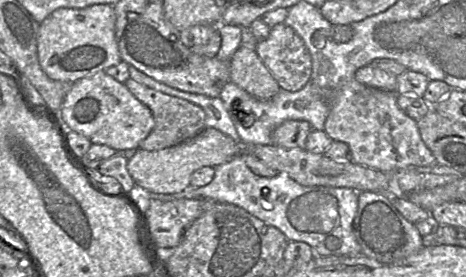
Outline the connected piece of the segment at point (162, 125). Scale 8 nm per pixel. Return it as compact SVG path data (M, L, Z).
M130 78L124 84L139 101L150 109L154 118L154 127L140 143L139 149L157 151L172 147L194 138L206 128L206 114L200 106L151 89Z

